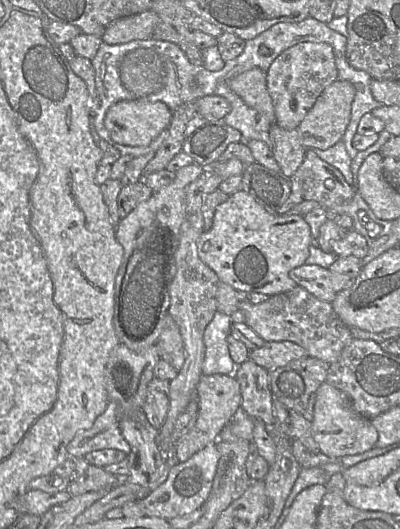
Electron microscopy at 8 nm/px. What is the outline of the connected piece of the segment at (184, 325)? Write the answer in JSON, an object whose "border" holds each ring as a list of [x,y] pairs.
{"border":[[[212,170],[204,172],[186,188],[184,220],[180,229],[180,239],[174,254],[176,274],[170,284],[170,306],[168,314],[179,327],[184,350],[185,362],[177,376],[169,381],[169,410],[166,419],[157,432],[156,442],[162,452],[172,452],[171,434],[178,416],[183,413],[193,395],[195,395],[202,373],[205,355],[203,335],[205,328],[217,312],[217,289],[219,278],[198,256],[197,241],[203,230],[202,206],[206,197],[218,189],[223,179]]]}

